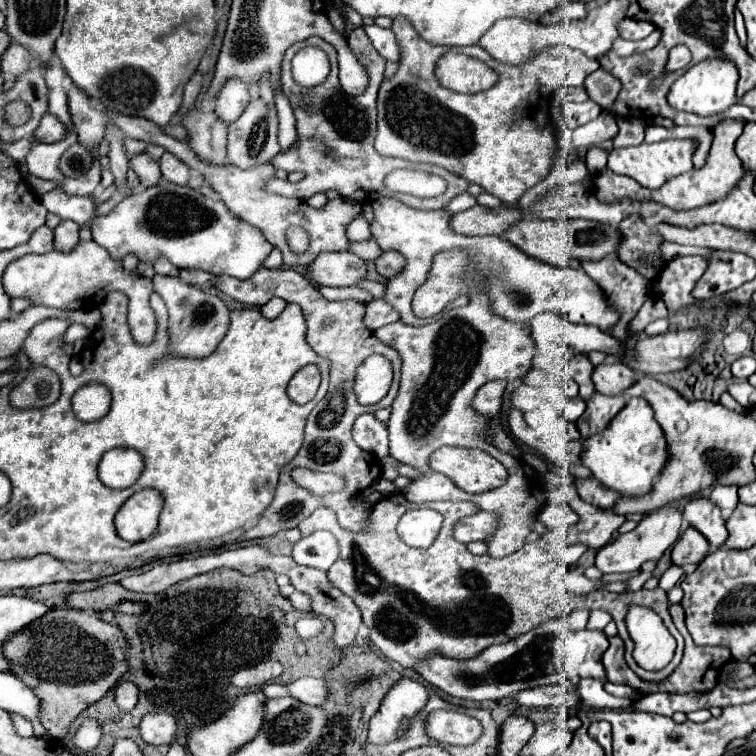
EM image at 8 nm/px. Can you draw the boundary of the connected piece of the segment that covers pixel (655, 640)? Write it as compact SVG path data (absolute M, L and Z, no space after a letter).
M631 604L627 608L627 630L635 642L633 658L645 670L663 670L675 652L675 638L653 608Z

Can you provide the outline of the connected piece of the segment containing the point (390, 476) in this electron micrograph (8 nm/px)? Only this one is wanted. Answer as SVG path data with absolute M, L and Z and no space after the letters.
M385 456L383 460L381 460L381 466L383 466L383 478L385 480L395 480L397 476L399 476L399 472L397 472L397 466L399 466L399 462L393 458L393 456Z

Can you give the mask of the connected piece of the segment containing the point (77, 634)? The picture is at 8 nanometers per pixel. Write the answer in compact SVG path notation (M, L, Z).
M53 608L43 618L35 620L31 626L13 636L3 654L11 660L11 670L17 678L21 678L29 688L35 688L41 698L41 722L51 738L63 740L69 732L71 722L93 702L107 696L111 688L115 688L123 676L129 672L129 654L127 654L127 638L123 636L119 626L113 626L91 612L85 610L61 610Z

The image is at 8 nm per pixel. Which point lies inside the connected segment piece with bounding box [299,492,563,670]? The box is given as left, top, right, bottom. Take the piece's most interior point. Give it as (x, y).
(442, 600)

